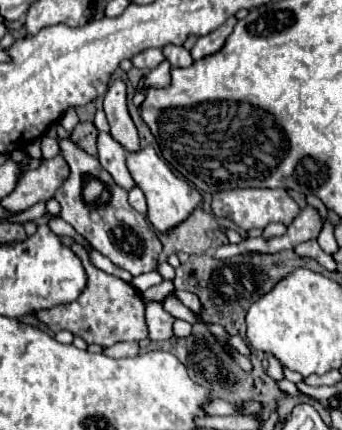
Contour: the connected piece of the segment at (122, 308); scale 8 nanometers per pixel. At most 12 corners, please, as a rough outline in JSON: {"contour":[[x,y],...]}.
{"contour":[[75,239],[79,299],[37,311],[53,333],[67,329],[101,347],[145,339],[145,305],[131,283],[99,271]]}

